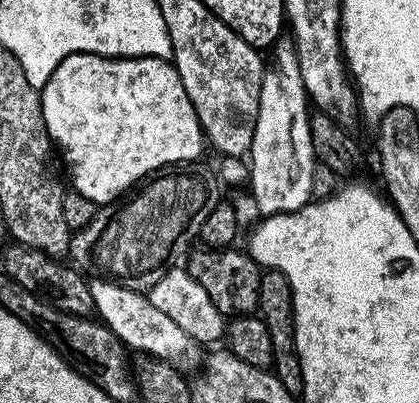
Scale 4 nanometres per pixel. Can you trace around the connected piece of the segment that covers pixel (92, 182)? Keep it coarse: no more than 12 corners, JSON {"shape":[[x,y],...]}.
{"shape":[[79,53],[39,94],[72,190],[202,158],[170,60]]}

